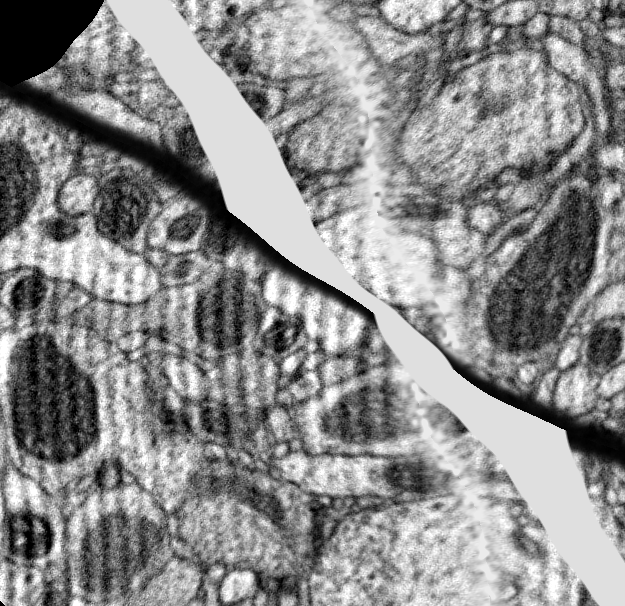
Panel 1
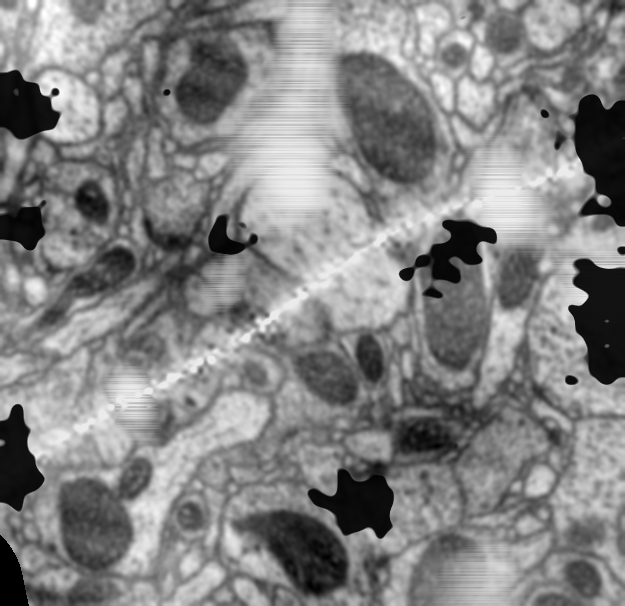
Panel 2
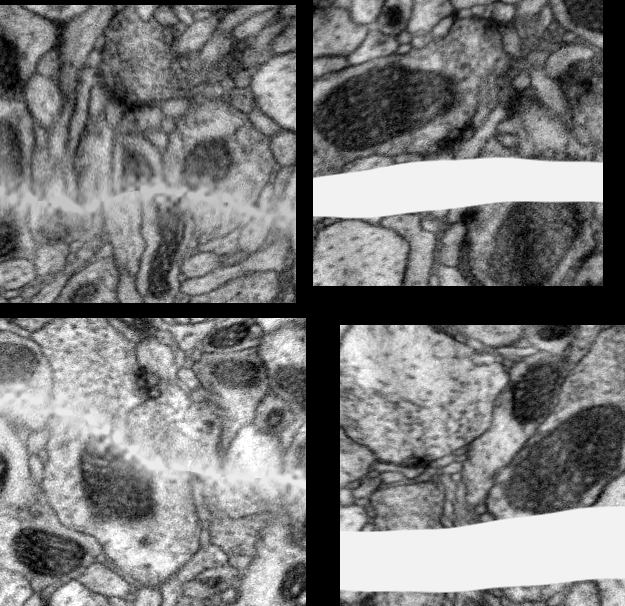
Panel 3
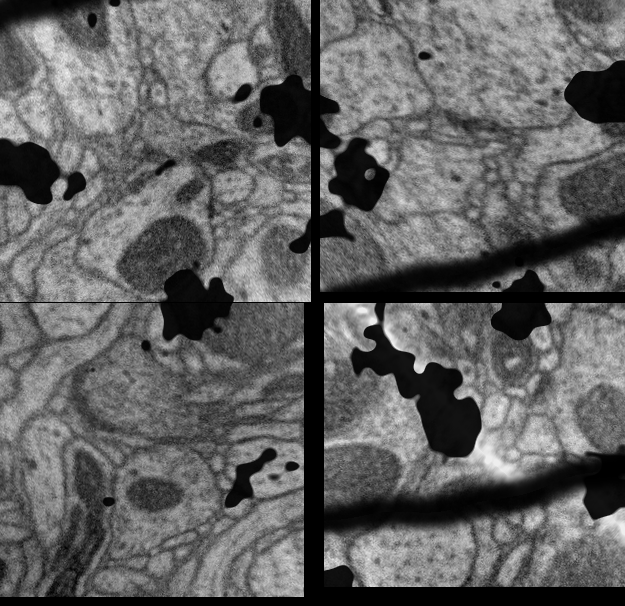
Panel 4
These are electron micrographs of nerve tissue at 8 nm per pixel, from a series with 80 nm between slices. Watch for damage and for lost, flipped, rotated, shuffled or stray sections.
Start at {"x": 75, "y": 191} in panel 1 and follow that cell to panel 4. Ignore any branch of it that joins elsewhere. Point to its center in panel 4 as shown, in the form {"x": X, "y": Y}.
{"x": 232, "y": 186}

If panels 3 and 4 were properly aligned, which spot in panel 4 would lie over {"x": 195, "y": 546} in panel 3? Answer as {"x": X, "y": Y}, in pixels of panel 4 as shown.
{"x": 126, "y": 122}

